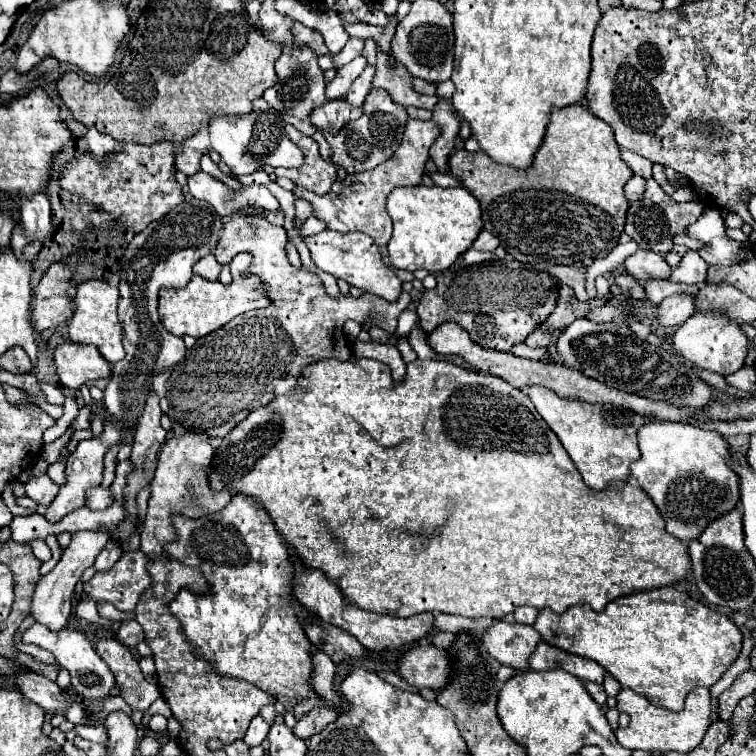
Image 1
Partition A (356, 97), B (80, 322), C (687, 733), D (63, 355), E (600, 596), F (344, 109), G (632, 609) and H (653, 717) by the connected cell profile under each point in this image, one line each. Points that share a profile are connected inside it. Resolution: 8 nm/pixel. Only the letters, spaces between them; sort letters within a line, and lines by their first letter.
A
B
C H
D
E
F
G

